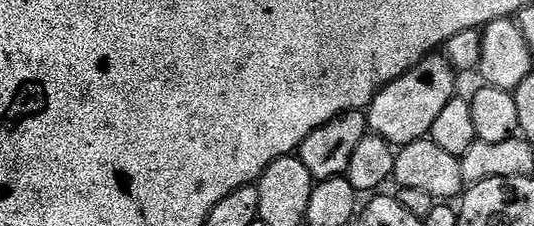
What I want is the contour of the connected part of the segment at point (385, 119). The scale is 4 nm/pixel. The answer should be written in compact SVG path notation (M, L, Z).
M428 55L417 62L405 75L389 83L376 93L366 110L367 128L372 134L385 139L393 147L402 147L424 140L437 123L441 111L457 96L457 74L446 56Z

